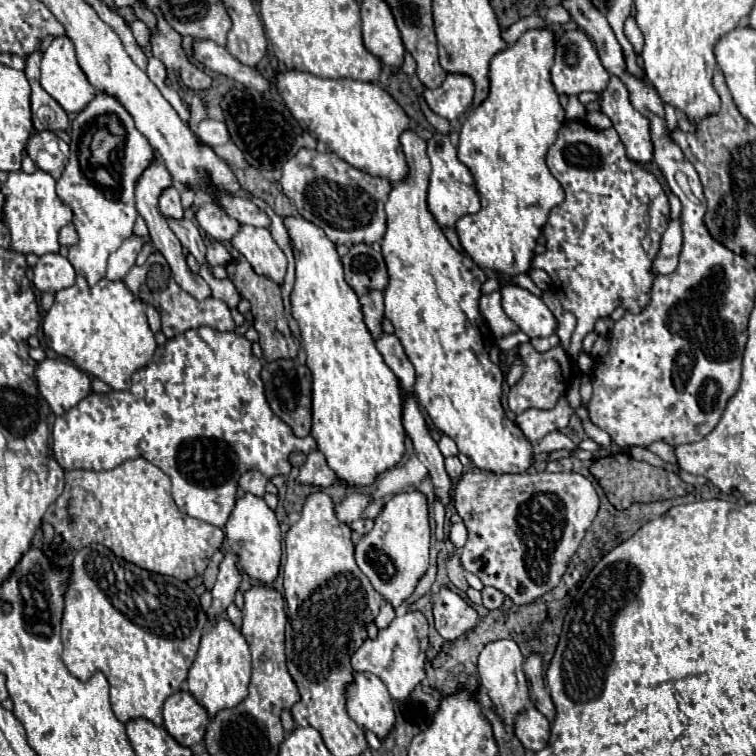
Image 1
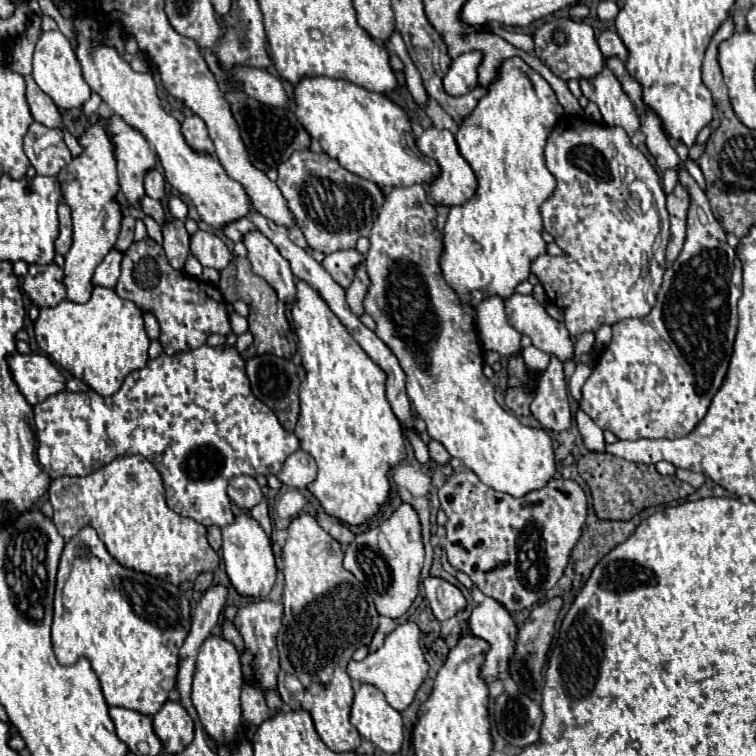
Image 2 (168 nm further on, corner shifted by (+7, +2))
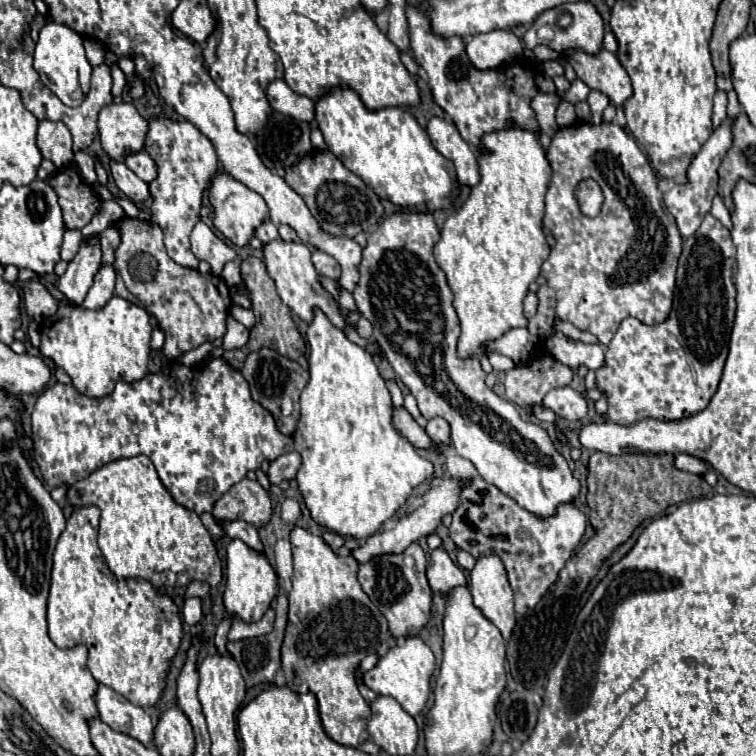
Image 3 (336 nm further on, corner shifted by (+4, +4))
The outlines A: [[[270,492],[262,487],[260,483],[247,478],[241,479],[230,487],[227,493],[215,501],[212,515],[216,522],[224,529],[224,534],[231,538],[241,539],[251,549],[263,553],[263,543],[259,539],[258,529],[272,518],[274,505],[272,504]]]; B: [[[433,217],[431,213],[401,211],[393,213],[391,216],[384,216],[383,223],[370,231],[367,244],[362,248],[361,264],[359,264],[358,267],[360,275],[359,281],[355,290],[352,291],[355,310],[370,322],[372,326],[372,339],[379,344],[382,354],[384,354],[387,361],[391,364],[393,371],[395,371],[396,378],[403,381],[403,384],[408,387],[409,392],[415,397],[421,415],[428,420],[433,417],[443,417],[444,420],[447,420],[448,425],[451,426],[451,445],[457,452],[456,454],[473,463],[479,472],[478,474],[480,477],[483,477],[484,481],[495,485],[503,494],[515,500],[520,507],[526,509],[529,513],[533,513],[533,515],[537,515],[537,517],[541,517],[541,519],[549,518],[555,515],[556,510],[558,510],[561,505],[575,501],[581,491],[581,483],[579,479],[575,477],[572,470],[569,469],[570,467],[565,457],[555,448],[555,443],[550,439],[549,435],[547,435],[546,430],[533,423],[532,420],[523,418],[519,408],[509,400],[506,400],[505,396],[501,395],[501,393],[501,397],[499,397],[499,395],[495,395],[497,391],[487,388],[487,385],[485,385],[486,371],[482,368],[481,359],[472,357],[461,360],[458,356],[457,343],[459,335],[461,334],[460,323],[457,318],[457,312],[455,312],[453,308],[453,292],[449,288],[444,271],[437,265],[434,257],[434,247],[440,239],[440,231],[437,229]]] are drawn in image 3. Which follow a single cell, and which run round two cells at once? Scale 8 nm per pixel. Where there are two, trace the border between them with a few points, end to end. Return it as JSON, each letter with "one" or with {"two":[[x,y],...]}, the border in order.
{"A":{"two":[[219,523],[221,521],[239,519],[256,528]]},"B":"one"}

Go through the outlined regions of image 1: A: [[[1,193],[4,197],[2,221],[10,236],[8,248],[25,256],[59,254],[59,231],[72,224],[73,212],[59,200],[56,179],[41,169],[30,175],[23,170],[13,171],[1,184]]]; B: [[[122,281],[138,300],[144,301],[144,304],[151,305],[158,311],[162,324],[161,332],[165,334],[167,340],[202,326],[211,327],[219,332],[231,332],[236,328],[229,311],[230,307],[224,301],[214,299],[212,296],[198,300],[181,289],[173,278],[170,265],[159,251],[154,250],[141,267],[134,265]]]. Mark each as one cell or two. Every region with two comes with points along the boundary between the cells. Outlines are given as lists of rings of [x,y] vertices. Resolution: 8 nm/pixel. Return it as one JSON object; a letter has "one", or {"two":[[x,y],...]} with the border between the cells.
{"A":"one","B":"one"}

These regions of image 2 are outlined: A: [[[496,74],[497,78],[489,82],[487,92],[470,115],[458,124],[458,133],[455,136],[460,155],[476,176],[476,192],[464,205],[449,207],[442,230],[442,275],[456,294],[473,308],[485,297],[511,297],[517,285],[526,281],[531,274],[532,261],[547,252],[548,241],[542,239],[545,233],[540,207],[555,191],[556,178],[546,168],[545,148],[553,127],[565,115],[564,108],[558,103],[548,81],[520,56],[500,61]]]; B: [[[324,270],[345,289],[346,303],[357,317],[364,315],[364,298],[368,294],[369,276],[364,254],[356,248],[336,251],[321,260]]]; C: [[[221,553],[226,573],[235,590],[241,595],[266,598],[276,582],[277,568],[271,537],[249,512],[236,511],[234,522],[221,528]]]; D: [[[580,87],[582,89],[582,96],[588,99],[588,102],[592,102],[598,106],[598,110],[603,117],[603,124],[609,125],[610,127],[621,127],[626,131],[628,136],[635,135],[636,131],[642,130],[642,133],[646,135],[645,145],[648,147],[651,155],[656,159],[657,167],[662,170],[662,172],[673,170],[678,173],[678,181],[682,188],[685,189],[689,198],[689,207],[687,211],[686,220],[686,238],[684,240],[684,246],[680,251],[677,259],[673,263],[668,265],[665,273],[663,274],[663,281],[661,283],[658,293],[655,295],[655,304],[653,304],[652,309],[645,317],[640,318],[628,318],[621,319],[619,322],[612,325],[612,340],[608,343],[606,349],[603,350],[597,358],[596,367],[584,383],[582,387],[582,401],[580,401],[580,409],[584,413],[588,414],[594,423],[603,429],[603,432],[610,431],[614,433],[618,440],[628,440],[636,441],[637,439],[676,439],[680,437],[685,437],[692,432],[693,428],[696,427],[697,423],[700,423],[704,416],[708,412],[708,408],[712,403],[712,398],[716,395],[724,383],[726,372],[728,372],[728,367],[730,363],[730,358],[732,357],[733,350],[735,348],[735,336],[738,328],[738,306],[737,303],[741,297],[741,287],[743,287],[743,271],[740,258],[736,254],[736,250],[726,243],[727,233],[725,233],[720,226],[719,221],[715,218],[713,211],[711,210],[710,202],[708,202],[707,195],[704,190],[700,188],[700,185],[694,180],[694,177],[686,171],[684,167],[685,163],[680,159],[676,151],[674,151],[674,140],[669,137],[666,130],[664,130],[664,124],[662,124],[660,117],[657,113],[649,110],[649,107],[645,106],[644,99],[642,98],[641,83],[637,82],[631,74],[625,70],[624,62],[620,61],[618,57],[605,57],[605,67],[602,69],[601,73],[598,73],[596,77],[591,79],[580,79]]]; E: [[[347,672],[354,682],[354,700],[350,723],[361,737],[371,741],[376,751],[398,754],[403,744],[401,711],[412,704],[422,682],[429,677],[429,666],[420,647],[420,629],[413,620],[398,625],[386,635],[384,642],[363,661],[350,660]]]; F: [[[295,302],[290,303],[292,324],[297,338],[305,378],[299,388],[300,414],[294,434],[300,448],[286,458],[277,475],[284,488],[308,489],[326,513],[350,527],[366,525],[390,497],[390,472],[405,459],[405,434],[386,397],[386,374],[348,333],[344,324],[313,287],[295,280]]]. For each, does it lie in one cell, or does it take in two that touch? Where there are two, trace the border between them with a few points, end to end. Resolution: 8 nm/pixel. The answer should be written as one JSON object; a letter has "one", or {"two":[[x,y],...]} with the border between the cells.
{"A":"one","B":{"two":[[364,264],[361,263],[355,269],[354,277],[347,289]]},"C":"one","D":{"two":[[605,66],[619,82],[621,89],[633,104],[638,113],[641,128]]},"E":{"two":[[354,685],[359,682],[370,682],[400,712]]},"F":{"two":[[301,448],[313,458],[316,465],[315,478],[307,488]]}}

